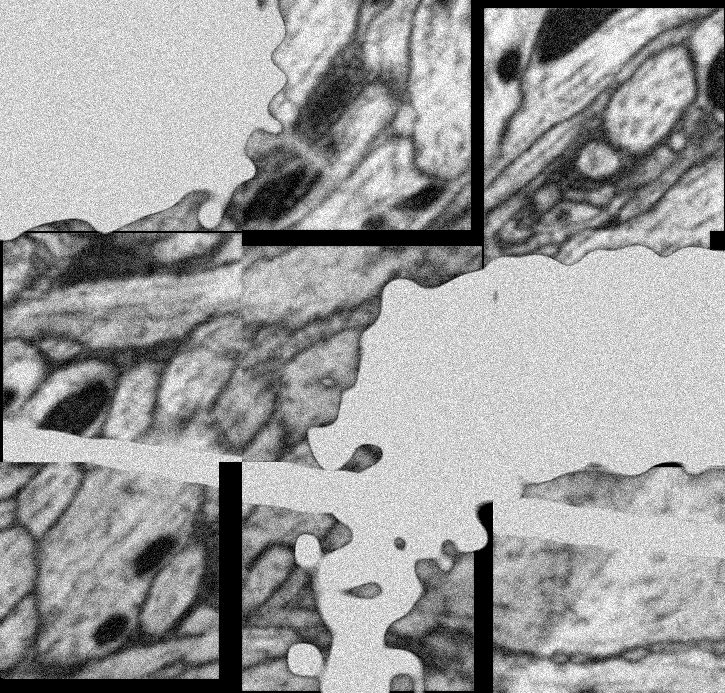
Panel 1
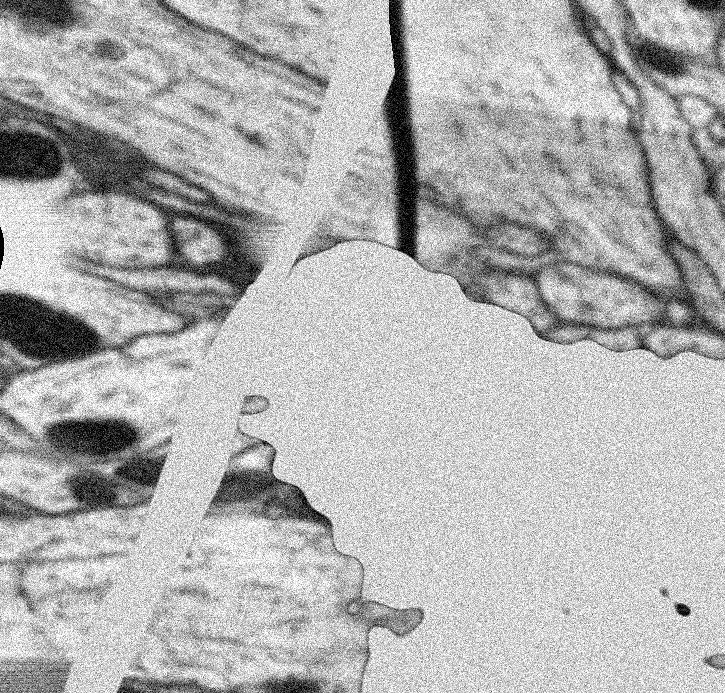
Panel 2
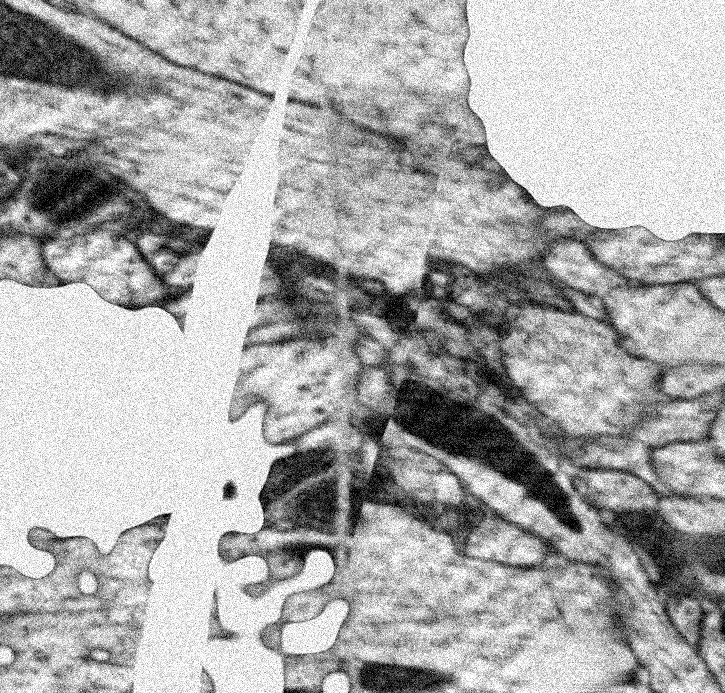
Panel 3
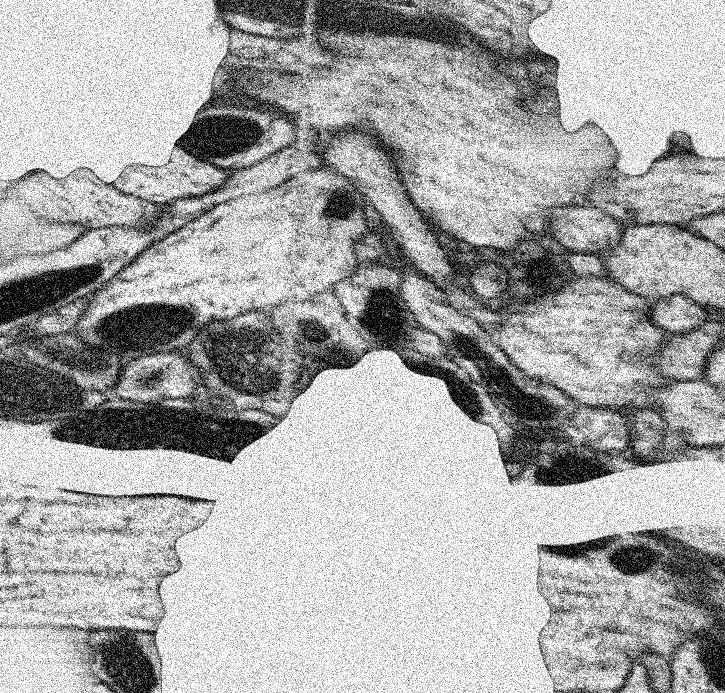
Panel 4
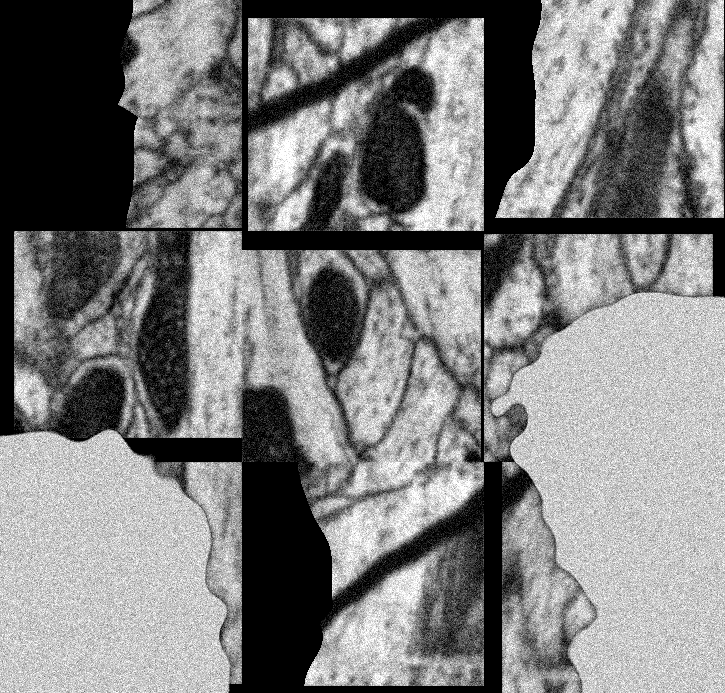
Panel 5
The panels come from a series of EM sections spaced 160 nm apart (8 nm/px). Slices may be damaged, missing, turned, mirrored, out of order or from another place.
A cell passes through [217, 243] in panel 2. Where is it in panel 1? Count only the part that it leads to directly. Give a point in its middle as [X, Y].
[597, 159]

